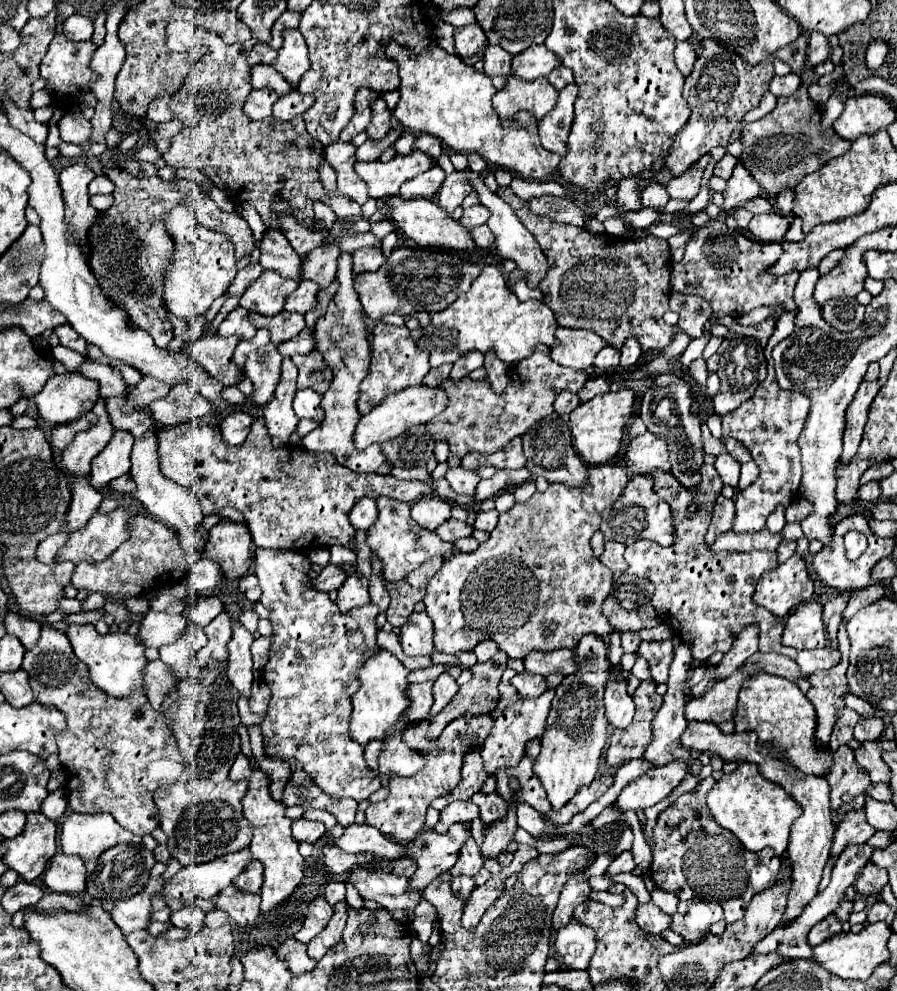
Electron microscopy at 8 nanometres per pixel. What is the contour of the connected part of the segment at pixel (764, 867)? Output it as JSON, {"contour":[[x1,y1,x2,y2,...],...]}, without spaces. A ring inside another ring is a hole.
{"contour":[[712,776,700,780,692,792,678,796,664,812,660,812,652,830,654,846,650,878,656,888,672,892,680,900,704,898,720,902,726,908,726,924,734,924,744,918,744,910,752,896,776,882,780,860,772,848,756,854,746,852,726,828,714,824,706,806,706,794,714,784,716,780]]}

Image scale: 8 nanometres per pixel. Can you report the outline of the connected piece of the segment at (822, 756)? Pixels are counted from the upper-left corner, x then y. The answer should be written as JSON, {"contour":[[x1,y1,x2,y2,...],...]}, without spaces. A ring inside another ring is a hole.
{"contour":[[754,674,752,680,742,684,738,696,738,714,734,716,736,730,754,730,758,740,772,742,774,752,794,766,802,768,802,772,812,776,826,776,832,768,832,750,822,748,816,742,816,710,806,694,790,680,772,674]]}

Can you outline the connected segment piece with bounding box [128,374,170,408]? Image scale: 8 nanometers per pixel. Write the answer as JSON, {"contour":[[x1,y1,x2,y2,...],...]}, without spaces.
{"contour":[[146,374,142,378,142,382,128,392,130,408,146,408,152,400,158,400,158,398,166,396,168,390,170,390,168,384,164,384,164,382,160,382,160,380]]}

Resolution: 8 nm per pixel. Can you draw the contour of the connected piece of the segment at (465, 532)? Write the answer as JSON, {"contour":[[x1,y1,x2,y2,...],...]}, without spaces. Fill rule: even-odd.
{"contour":[[454,518,446,520,442,526,438,526,434,532,444,540,444,542,456,542,458,538,464,538,464,536,470,536,472,534,472,526,466,524,466,522,458,522]]}

